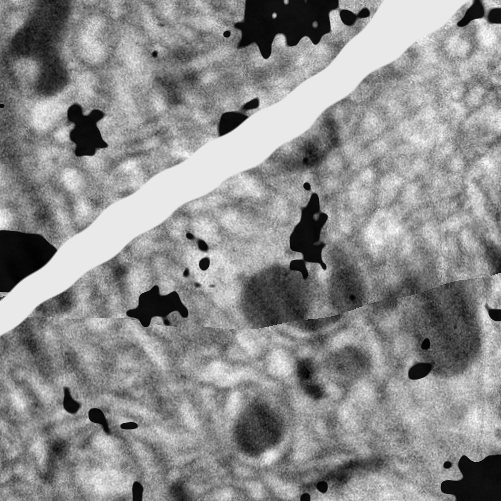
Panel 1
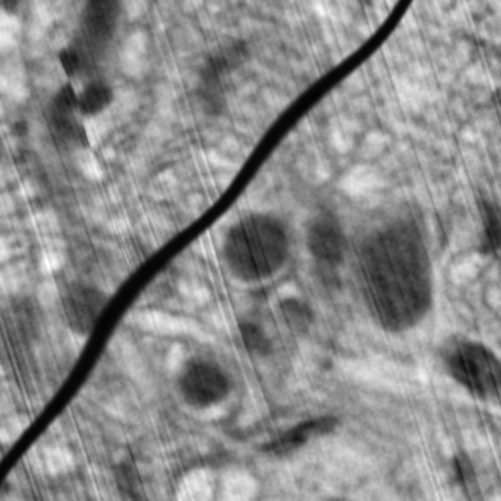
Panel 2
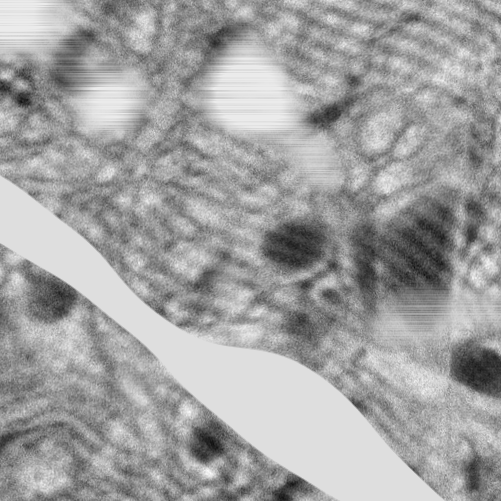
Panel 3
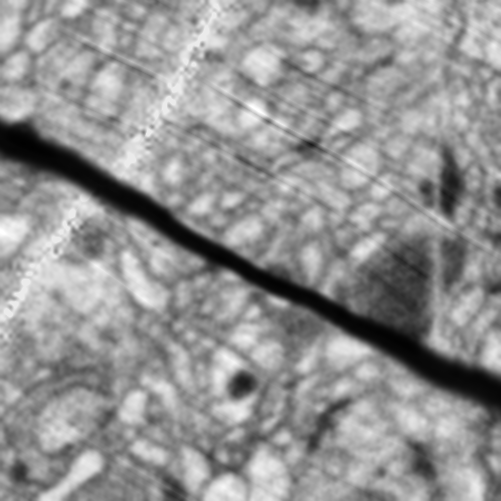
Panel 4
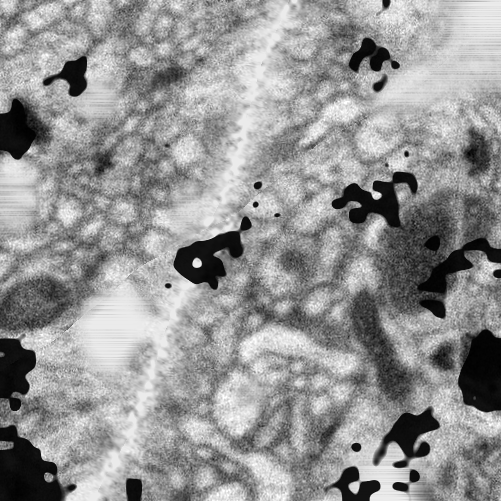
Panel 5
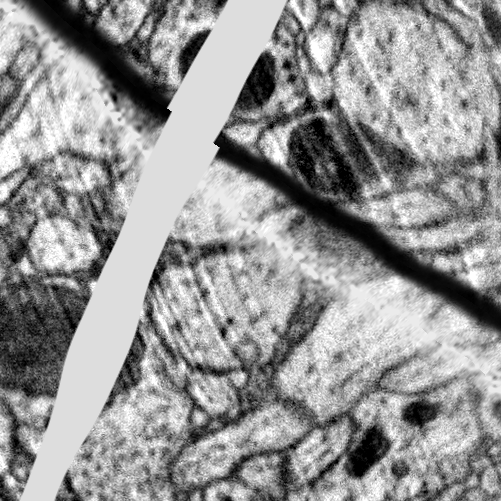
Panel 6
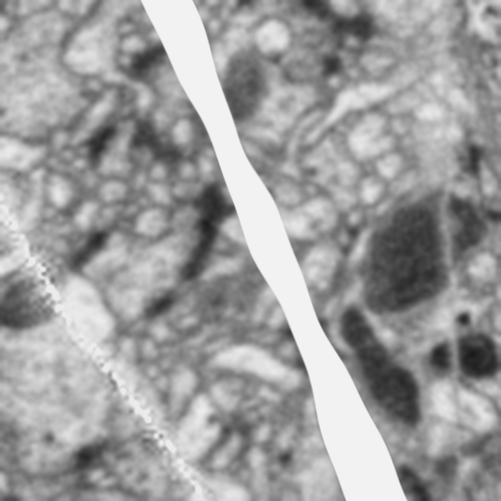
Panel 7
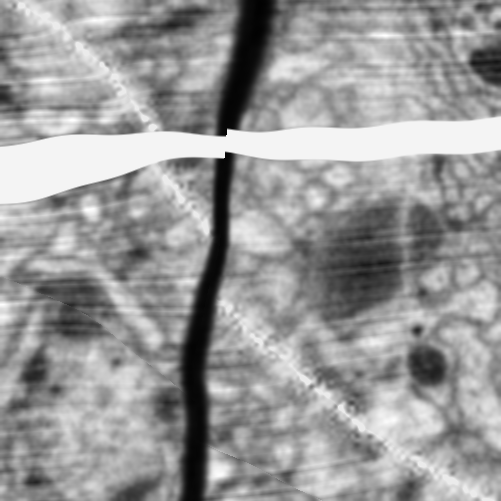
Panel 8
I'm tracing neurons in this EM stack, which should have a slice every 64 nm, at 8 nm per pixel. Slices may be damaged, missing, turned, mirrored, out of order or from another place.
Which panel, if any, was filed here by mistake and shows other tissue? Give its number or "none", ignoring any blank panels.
6

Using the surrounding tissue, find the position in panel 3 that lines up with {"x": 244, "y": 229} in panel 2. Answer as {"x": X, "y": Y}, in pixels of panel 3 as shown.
{"x": 281, "y": 230}

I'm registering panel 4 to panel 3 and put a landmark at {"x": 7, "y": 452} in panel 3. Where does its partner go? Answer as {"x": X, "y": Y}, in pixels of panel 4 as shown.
{"x": 36, "y": 399}

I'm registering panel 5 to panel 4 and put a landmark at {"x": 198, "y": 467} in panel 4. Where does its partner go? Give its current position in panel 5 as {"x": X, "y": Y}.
{"x": 202, "y": 474}

